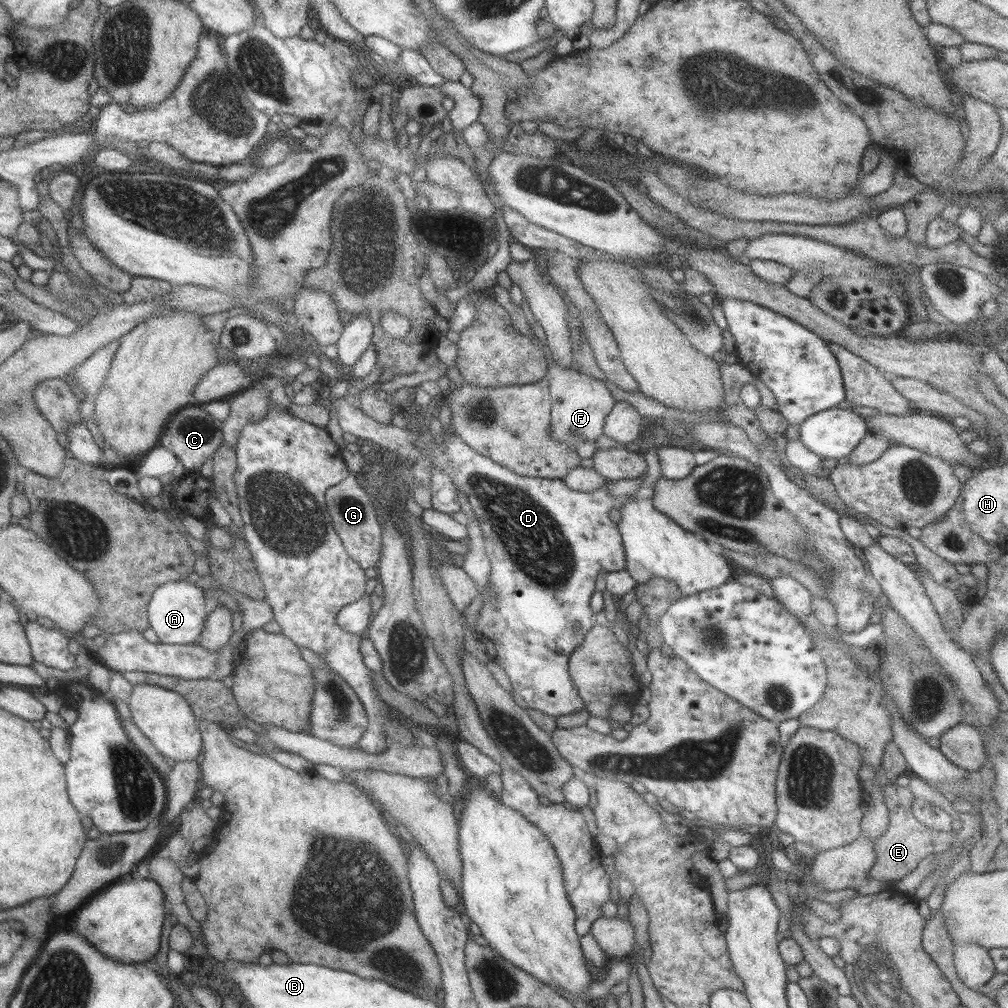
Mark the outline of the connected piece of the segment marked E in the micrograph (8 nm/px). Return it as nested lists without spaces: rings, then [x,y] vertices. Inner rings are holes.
[[[887,784],[883,788],[884,802],[889,810],[890,823],[886,832],[875,841],[876,862],[869,870],[869,876],[885,882],[898,881],[911,873],[923,858],[947,851],[952,842],[961,838],[961,833],[946,833],[932,830],[920,822],[911,811],[915,800],[910,787]]]

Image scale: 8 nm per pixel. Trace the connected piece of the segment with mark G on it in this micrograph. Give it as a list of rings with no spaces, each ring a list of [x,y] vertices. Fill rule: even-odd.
[[[356,472],[350,473],[342,482],[328,488],[325,494],[327,512],[332,517],[333,527],[339,534],[341,541],[343,542],[346,552],[365,570],[371,566],[376,566],[381,559],[381,552],[383,547],[383,530],[378,518],[376,517],[376,508],[374,503],[370,501],[368,493],[363,487],[360,487],[356,480]]]

